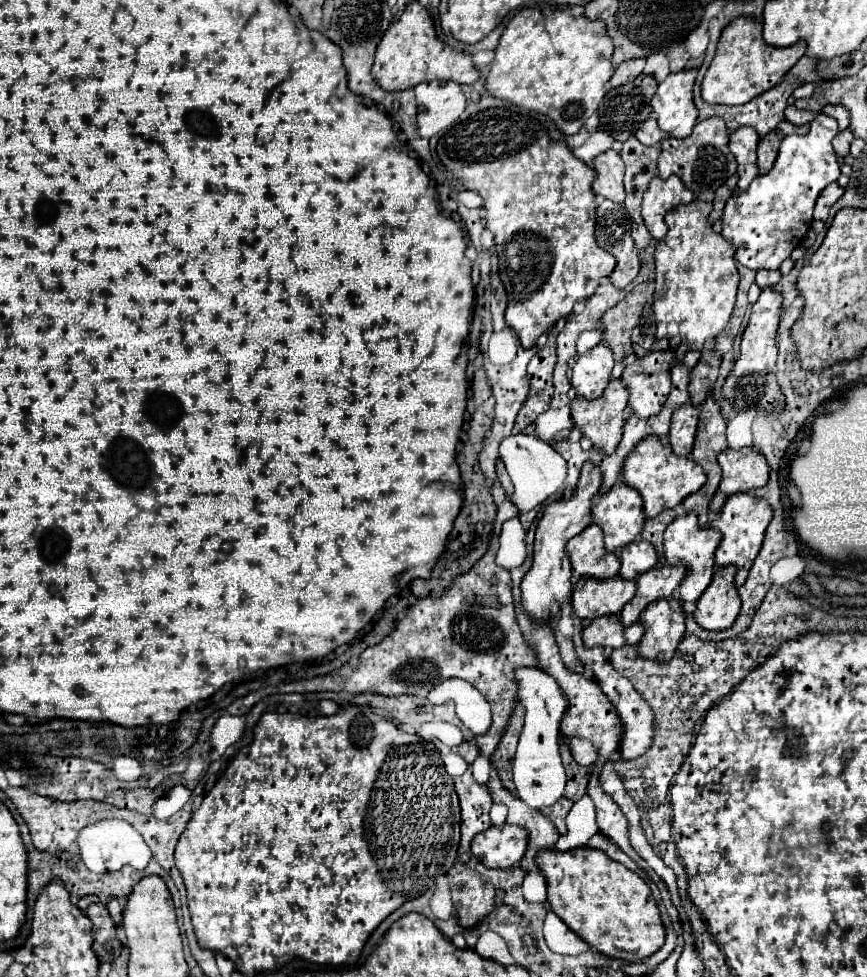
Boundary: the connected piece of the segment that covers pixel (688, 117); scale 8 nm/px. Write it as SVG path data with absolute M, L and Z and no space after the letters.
M683 69L667 75L651 99L653 117L657 119L661 131L669 133L671 137L687 137L697 123L697 109L693 105L695 75L697 69Z

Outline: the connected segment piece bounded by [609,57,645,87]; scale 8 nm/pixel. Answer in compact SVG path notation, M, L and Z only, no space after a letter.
M643 57L641 59L627 59L627 61L623 61L619 67L615 67L615 73L613 73L609 85L619 87L623 83L633 81L637 75L641 75L643 67L645 67L645 59Z

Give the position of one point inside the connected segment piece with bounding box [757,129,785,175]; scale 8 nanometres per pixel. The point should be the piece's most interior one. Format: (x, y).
(769, 145)

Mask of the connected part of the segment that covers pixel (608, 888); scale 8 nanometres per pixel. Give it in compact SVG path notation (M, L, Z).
M545 849L537 853L537 867L547 881L549 909L593 951L613 959L641 961L663 945L665 929L649 885L603 851Z

